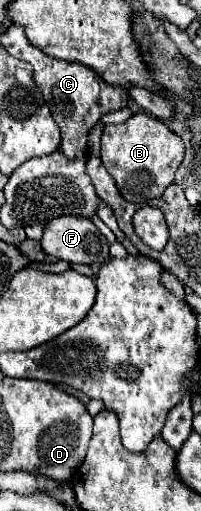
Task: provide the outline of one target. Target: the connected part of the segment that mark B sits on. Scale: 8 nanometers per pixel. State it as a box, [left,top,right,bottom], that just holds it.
[101,112,183,204]

